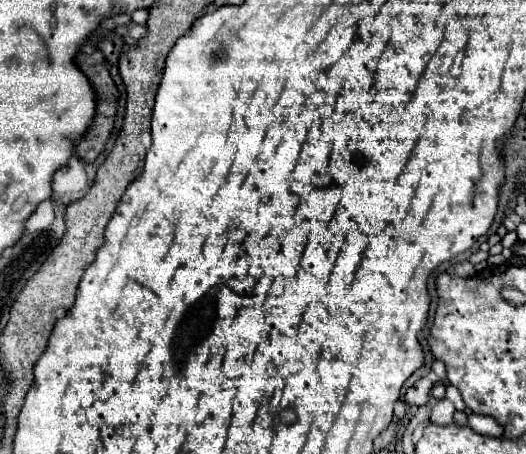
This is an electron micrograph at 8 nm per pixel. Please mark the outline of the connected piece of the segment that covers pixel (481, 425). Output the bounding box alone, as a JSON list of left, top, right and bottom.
[468,414,502,438]

